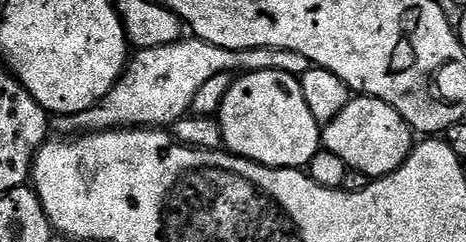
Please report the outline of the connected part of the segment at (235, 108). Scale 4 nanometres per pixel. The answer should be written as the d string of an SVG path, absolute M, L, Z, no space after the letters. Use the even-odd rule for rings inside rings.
M258 70L245 72L233 79L218 113L222 128L224 148L242 160L253 160L267 168L307 169L308 163L322 150L322 125L310 114L306 98L302 94L300 77L282 74L282 70Z

